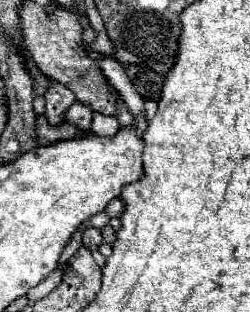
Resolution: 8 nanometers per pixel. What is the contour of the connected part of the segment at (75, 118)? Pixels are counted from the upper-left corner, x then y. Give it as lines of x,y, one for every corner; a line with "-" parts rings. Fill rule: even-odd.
74,102
66,112
66,122
88,132
90,124
92,124
92,110
88,106
84,106
82,102

